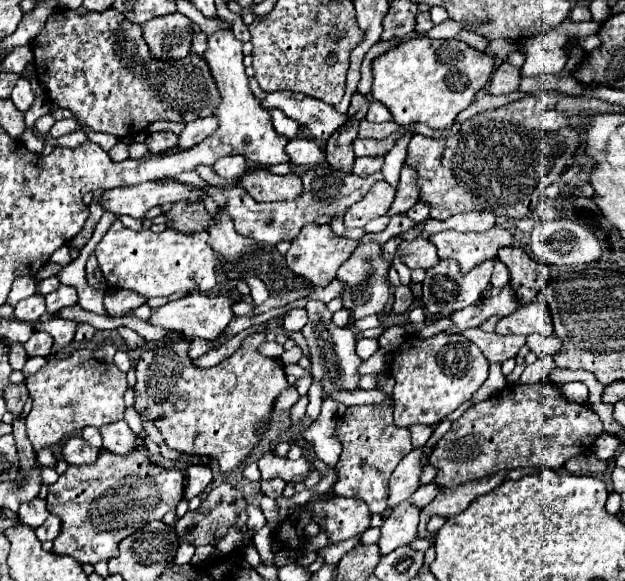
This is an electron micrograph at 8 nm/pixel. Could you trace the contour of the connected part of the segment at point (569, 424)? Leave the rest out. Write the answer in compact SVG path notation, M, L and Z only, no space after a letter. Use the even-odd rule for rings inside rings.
M552 382L510 384L464 412L438 440L430 454L430 466L438 468L434 484L438 488L456 488L470 480L492 476L502 468L558 470L572 456L590 452L600 434L602 422L598 414L588 404L568 402ZM452 452L458 454L456 460L450 458Z

